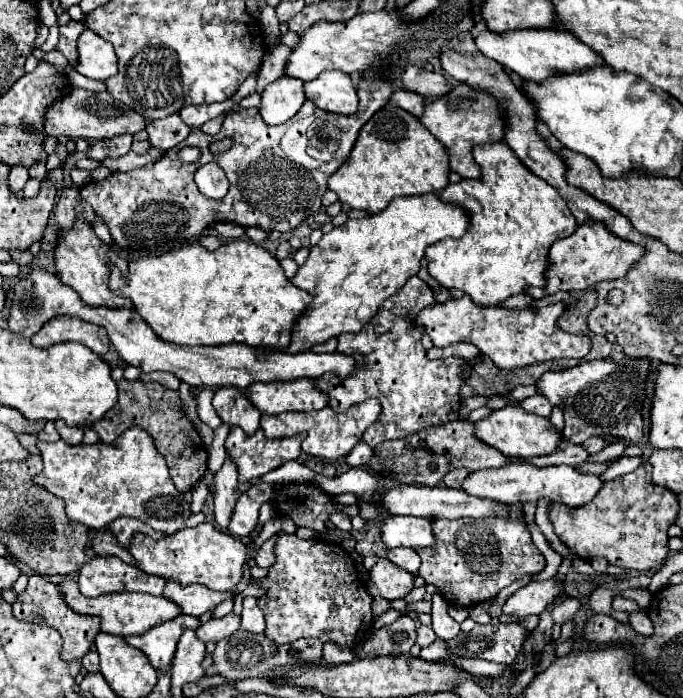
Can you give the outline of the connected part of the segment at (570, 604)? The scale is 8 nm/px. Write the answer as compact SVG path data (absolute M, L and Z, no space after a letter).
M568 598L568 600L564 600L552 608L552 618L556 624L562 626L562 622L568 622L570 618L574 618L574 614L578 612L580 607L581 603L576 598Z

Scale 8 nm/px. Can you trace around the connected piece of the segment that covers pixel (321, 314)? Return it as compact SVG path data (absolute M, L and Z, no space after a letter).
M438 192L420 194L420 196L400 196L394 198L386 210L376 216L366 216L362 220L348 220L342 226L334 228L332 232L324 234L322 240L310 250L306 264L300 266L294 278L290 278L296 286L306 292L312 292L314 300L310 308L300 316L292 330L292 342L288 352L304 352L310 350L314 344L322 344L332 336L340 336L344 332L360 332L368 320L372 320L380 304L388 300L396 290L404 286L404 282L420 270L420 260L424 258L426 246L442 240L442 238L462 238L470 226L468 212L462 206L452 202L442 202Z

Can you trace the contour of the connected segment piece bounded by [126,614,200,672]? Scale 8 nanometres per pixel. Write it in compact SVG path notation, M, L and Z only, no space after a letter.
M180 614L178 618L164 622L160 626L154 626L154 630L148 630L142 636L132 636L126 638L126 642L138 650L142 650L148 658L150 664L156 670L168 670L176 652L176 644L182 636L184 630L196 630L200 626L200 620L194 616Z

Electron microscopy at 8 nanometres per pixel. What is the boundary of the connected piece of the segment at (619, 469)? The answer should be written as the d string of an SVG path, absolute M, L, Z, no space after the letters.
M622 456L618 462L614 462L604 474L600 474L602 480L612 480L616 476L622 476L626 472L634 472L638 466L642 464L642 458L630 458L630 456Z

